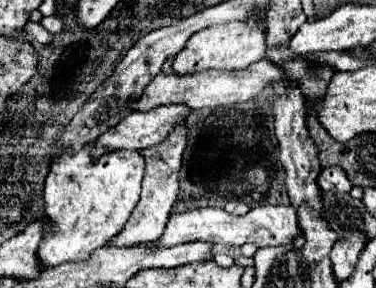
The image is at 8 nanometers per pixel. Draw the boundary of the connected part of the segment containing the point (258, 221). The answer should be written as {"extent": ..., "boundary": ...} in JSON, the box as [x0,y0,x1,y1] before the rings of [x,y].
{"extent":[155,205,301,247],"boundary":[[[257,205],[243,217],[229,215],[223,209],[207,207],[207,209],[171,215],[163,235],[155,243],[159,247],[173,247],[189,241],[209,241],[209,243],[223,243],[223,245],[255,243],[257,247],[269,247],[279,243],[291,243],[297,235],[301,235],[301,227],[297,221],[297,209],[293,209],[291,205]]]}

